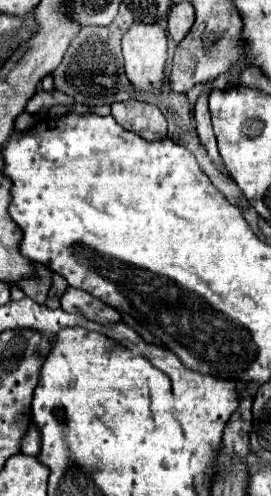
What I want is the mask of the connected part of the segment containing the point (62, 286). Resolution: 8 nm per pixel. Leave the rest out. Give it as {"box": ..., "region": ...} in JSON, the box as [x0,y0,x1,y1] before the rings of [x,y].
{"box":[50,274,68,298],"region":[[[58,274],[52,276],[52,288],[50,288],[50,296],[56,296],[56,298],[62,298],[68,290],[68,282],[64,282],[64,278],[60,278]]]}

